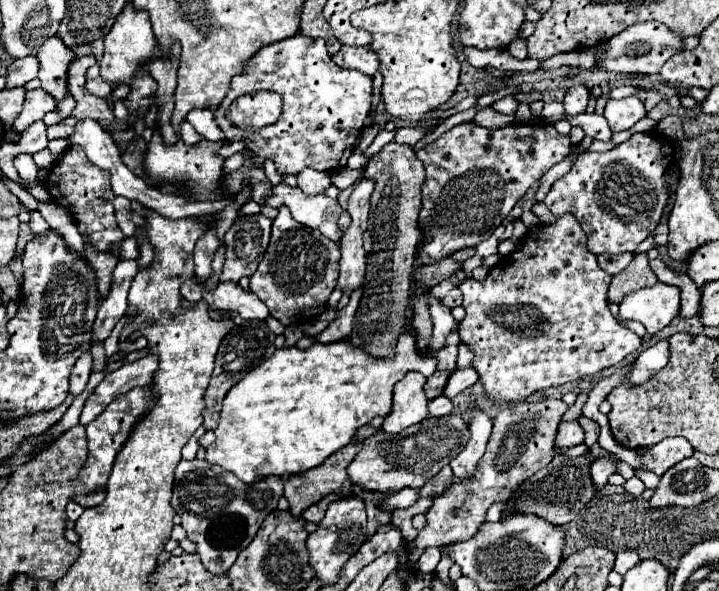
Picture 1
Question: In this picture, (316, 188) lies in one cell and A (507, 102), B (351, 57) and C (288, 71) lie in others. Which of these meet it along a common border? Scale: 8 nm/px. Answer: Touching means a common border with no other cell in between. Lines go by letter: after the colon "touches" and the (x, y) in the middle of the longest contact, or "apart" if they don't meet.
A: apart
B: apart
C: touches (314, 169)

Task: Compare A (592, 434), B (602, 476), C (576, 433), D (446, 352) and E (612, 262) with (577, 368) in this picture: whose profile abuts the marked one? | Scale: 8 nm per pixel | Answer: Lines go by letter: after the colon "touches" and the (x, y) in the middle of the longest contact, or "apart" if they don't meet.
A: apart
B: apart
C: apart
D: touches (459, 335)
E: touches (602, 268)

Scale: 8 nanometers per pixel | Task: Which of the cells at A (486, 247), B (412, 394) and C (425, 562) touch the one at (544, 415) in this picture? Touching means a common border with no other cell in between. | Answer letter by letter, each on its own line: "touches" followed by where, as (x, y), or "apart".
A: apart
B: apart
C: touches (432, 546)

